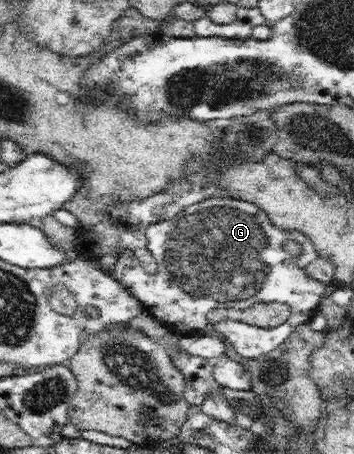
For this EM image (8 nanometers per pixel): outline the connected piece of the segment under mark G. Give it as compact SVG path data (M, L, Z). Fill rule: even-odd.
M210 198L210 200L204 200L204 202L200 202L200 204L186 206L182 212L178 212L178 214L176 214L176 216L172 219L150 224L150 226L145 230L145 236L147 238L147 248L150 250L152 255L154 255L156 263L158 263L158 270L156 270L156 272L148 272L147 270L144 270L144 267L140 264L140 261L138 261L132 250L126 249L124 252L122 252L122 254L120 254L120 256L118 256L114 268L109 270L108 273L112 275L114 279L118 280L118 282L122 283L124 287L128 288L128 290L145 306L145 310L147 312L149 312L161 324L172 330L172 332L178 336L197 336L202 331L213 328L212 326L208 325L206 316L208 316L208 312L210 312L210 310L214 310L215 308L221 307L226 309L243 309L248 308L257 302L279 302L288 304L291 310L291 315L283 326L278 327L278 332L280 332L280 334L278 334L276 346L270 346L270 351L272 351L277 347L280 347L283 342L289 338L289 335L293 332L293 330L300 326L300 324L310 323L312 318L314 318L314 315L319 310L320 298L322 298L322 296L324 296L324 292L326 292L325 282L320 282L310 277L310 275L304 271L306 270L306 266L308 266L308 264L319 257L314 245L312 244L312 241L310 240L310 237L307 237L306 233L302 233L298 230L285 231L280 230L280 228L276 228L274 223L270 221L268 213L264 212L264 210L260 210L256 203L244 202L244 200L232 200L232 198ZM288 239L291 239L296 242L296 244L303 246L303 251L300 256L292 257L290 253L284 251L284 242Z

